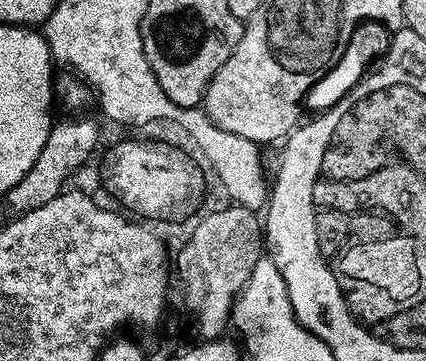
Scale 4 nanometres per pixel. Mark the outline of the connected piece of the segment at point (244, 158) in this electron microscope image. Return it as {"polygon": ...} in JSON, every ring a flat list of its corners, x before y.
{"polygon":[[201,106,186,109,186,117,173,117,170,122,186,131,195,145,204,153,205,159,214,169,227,195,237,205,255,211,261,210,269,200,268,175,264,173,261,148,254,141,216,127]]}

